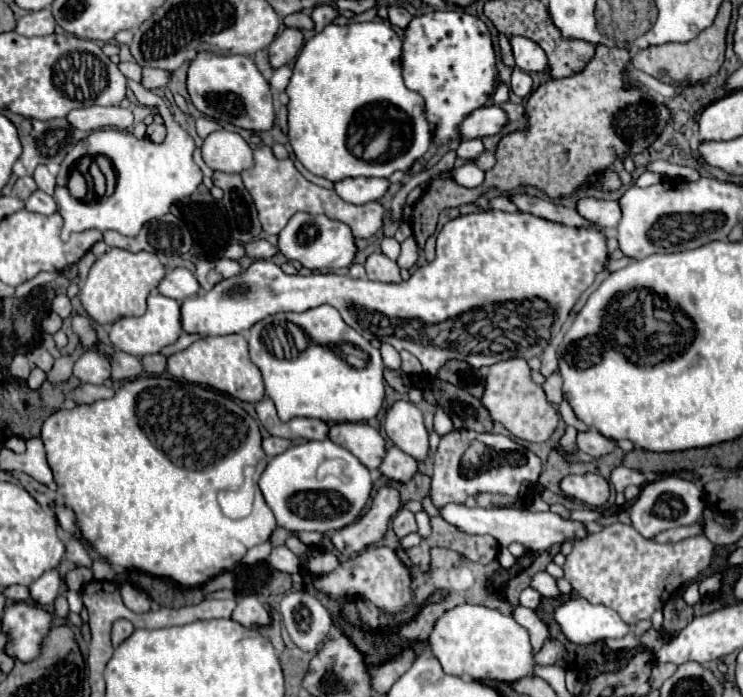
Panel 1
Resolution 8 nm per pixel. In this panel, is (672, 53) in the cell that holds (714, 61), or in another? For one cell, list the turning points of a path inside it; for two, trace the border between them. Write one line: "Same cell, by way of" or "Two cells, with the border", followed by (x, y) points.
Same cell, by way of (712, 64)

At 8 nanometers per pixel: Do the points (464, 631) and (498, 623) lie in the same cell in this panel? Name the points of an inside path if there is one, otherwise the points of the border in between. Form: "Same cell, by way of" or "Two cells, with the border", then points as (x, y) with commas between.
Same cell, by way of (480, 617)

